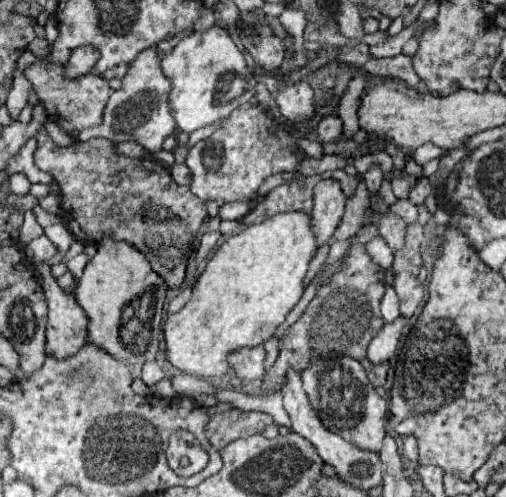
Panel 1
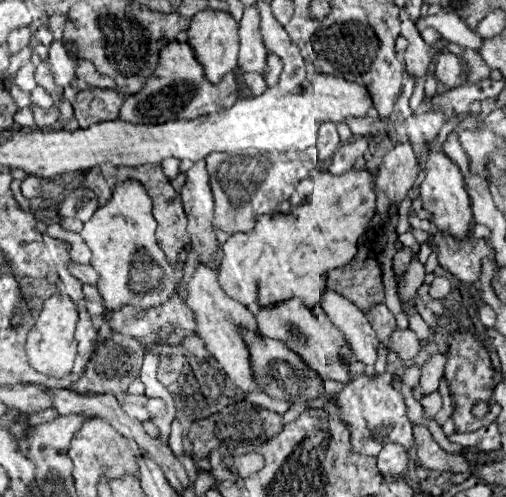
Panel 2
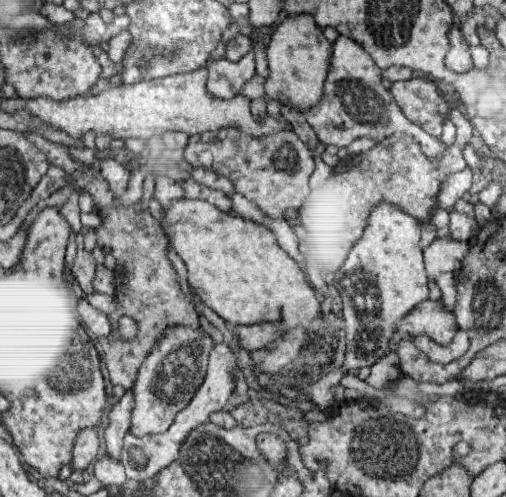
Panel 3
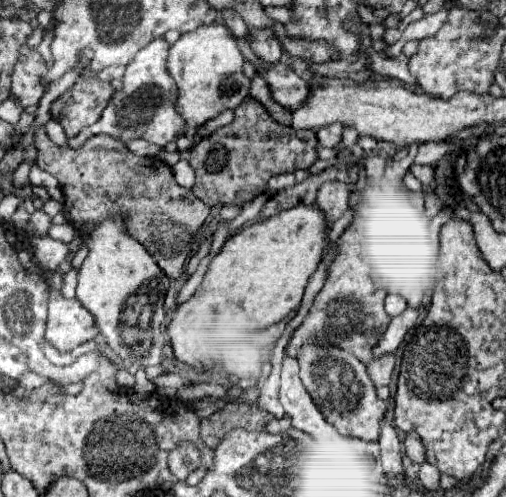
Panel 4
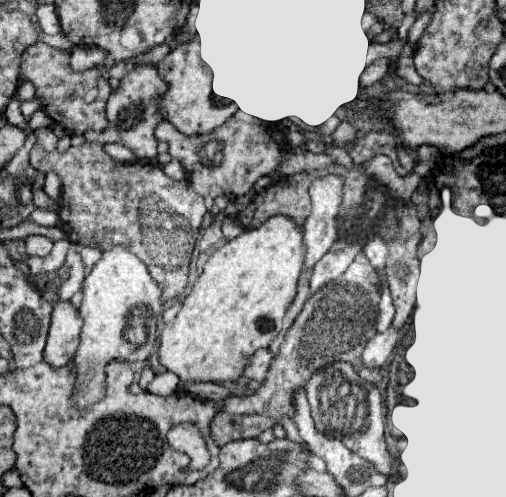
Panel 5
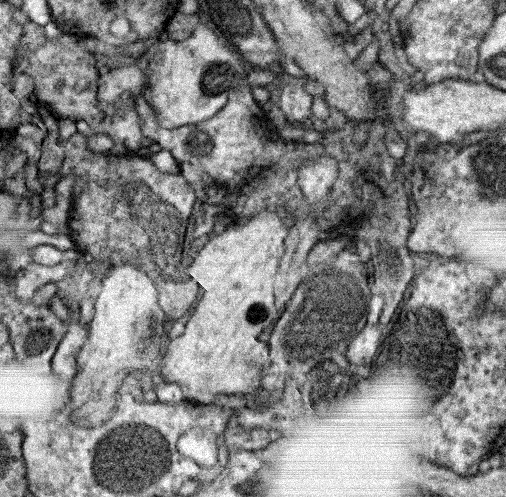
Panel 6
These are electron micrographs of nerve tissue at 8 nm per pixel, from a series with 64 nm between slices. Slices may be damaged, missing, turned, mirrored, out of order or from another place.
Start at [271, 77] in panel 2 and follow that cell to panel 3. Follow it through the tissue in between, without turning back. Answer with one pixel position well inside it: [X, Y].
[239, 45]

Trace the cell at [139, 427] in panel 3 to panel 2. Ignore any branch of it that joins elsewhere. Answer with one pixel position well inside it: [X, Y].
[293, 324]

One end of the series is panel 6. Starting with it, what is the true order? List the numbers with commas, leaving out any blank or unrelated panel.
6, 5, 1, 4, 3, 2

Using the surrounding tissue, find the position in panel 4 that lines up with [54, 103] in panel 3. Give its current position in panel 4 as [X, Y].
[451, 103]

